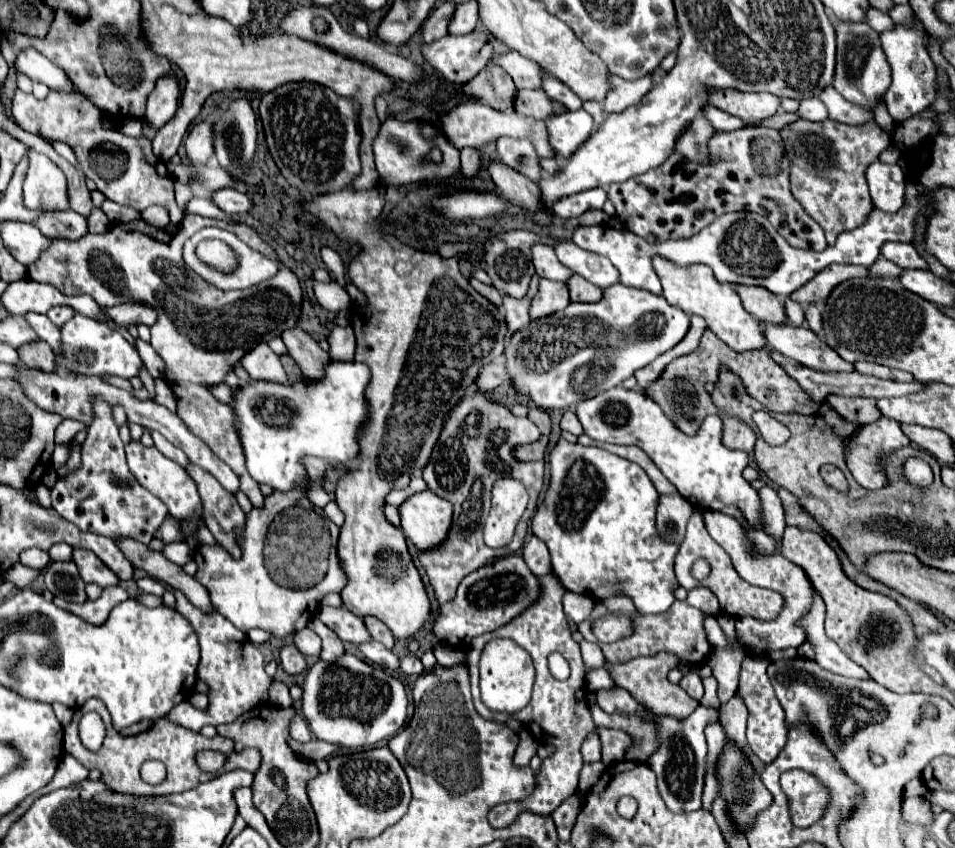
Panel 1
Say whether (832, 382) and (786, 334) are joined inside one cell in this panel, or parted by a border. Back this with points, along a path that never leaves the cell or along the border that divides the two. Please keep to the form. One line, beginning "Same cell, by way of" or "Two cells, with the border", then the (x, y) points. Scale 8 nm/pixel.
Two cells, with the border (771, 349), (782, 353), (784, 357), (787, 357), (787, 360), (810, 369), (817, 369), (823, 372), (850, 372), (855, 370)

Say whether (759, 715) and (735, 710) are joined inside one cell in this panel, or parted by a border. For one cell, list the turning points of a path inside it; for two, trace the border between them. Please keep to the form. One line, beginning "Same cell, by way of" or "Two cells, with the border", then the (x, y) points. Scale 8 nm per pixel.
Two cells, with the border (736, 694), (738, 695), (738, 697), (742, 698), (744, 705), (746, 705), (749, 711), (746, 729), (747, 742), (749, 743), (750, 749), (765, 764)

